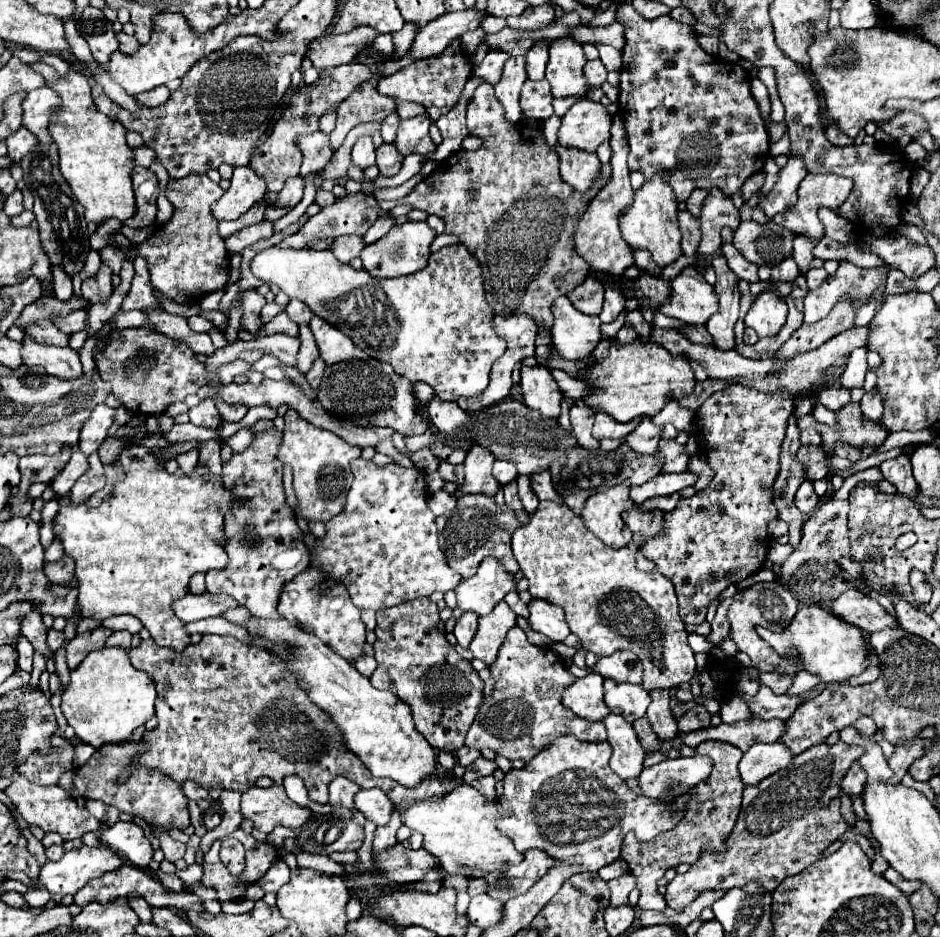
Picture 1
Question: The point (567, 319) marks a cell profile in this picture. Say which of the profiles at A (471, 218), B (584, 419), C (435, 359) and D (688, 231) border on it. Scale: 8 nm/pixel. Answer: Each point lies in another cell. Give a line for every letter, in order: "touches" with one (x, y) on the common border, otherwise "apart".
A: touches (551, 310)
B: apart
C: apart
D: apart

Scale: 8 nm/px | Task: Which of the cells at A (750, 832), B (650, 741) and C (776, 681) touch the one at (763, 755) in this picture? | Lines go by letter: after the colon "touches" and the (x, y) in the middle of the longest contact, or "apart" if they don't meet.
A: touches (771, 775)
B: apart
C: apart

